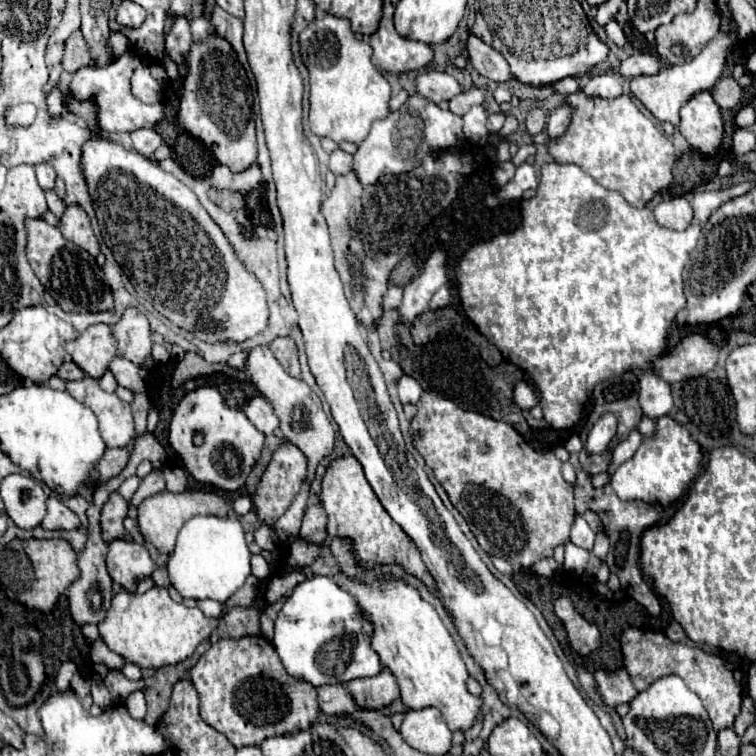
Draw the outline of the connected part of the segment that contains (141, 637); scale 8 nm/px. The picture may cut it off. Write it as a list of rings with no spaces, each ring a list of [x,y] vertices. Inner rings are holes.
[[[154,586],[144,594],[132,594],[126,590],[118,592],[112,598],[104,622],[98,622],[98,632],[108,648],[120,654],[126,662],[138,664],[140,668],[162,668],[186,660],[216,626],[216,618],[206,618],[200,608],[176,604],[166,588]]]

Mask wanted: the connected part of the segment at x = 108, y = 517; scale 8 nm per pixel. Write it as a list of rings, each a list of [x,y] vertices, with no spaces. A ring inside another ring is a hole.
[[[112,492],[108,502],[102,508],[100,526],[102,526],[104,542],[112,542],[112,540],[118,540],[118,538],[122,538],[122,540],[130,538],[130,534],[122,526],[126,512],[128,512],[128,502],[118,492]]]

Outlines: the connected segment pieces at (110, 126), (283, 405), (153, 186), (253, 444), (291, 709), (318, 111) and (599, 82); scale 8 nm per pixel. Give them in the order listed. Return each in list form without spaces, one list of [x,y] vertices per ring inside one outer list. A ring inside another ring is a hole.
[[[126,52],[116,62],[112,62],[108,68],[100,68],[100,66],[80,68],[74,72],[74,76],[68,84],[68,94],[80,102],[84,102],[84,100],[94,102],[94,106],[98,110],[96,122],[104,132],[122,134],[122,132],[134,132],[138,128],[154,126],[164,118],[162,104],[142,104],[130,92],[130,76],[132,76],[134,68],[138,68],[138,64],[142,64],[138,54]]]
[[[256,346],[254,350],[250,350],[248,360],[246,360],[246,370],[250,372],[256,388],[274,406],[274,412],[280,418],[280,430],[286,436],[286,440],[290,440],[292,444],[296,444],[304,452],[304,456],[308,460],[308,468],[314,470],[316,464],[324,456],[328,456],[334,448],[334,428],[322,410],[320,398],[308,388],[306,382],[286,374],[268,346]]]
[[[102,136],[84,144],[82,168],[106,246],[136,292],[162,316],[188,332],[196,332],[206,342],[240,342],[266,328],[268,306],[262,284],[246,272],[218,224],[208,216],[188,186],[146,156]]]
[[[200,386],[188,394],[180,400],[180,408],[174,410],[174,416],[170,420],[170,446],[180,454],[186,470],[198,482],[234,492],[244,486],[252,466],[260,458],[264,434],[258,432],[258,428],[248,420],[242,410],[228,408],[222,394],[214,386]],[[196,432],[204,436],[204,444],[200,446],[194,446],[192,442],[192,434]]]
[[[244,636],[244,638],[228,638],[218,640],[212,644],[196,662],[196,666],[190,670],[192,684],[200,696],[200,716],[206,724],[210,724],[214,730],[222,732],[236,748],[250,746],[250,744],[262,744],[264,738],[270,736],[290,736],[298,734],[300,730],[310,728],[318,714],[318,702],[316,702],[316,688],[310,682],[292,678],[286,668],[280,662],[278,652],[264,636]]]
[[[326,14],[300,34],[300,54],[310,72],[310,130],[334,142],[348,140],[360,144],[370,124],[390,114],[388,102],[392,88],[382,72],[370,62],[370,44],[354,38],[346,18]]]
[[[598,74],[590,78],[584,84],[584,92],[588,96],[600,96],[600,98],[618,98],[622,94],[622,84],[618,78],[612,78],[610,74]]]

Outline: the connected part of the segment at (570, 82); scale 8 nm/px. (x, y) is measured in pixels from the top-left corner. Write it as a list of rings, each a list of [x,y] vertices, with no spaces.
[[[562,78],[562,80],[556,82],[554,86],[556,86],[556,92],[560,92],[560,94],[564,94],[564,96],[568,96],[568,94],[572,94],[572,92],[578,90],[578,82],[576,82],[574,78]]]

